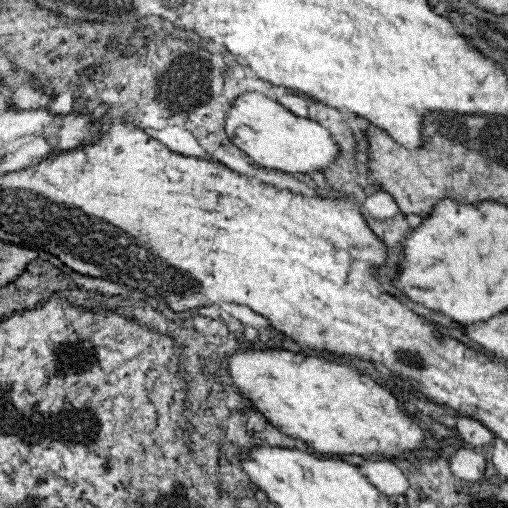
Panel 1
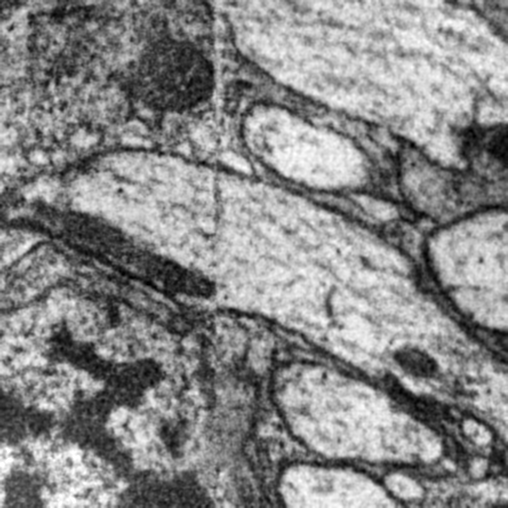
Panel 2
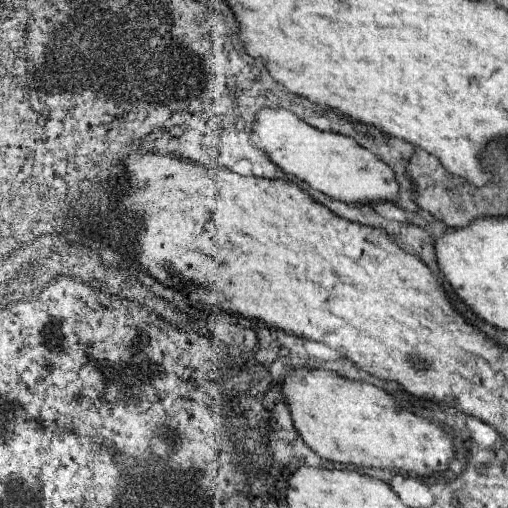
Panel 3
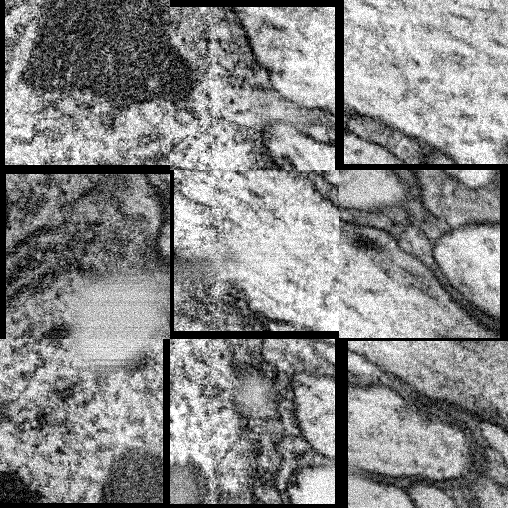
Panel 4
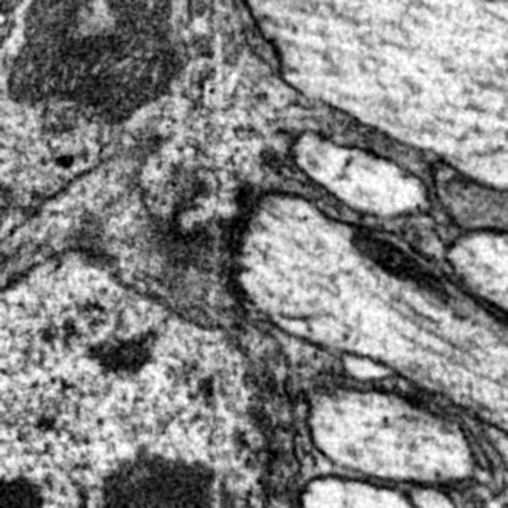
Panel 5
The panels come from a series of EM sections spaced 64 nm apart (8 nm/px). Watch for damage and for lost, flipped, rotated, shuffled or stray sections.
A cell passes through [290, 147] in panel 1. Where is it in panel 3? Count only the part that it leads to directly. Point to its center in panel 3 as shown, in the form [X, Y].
[331, 163]

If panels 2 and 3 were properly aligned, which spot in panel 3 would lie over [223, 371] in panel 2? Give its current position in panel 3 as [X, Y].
[223, 371]

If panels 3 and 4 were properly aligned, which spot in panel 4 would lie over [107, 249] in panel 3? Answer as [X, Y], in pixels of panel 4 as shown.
[113, 253]

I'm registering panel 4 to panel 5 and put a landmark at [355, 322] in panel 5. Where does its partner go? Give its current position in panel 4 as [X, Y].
[347, 321]

